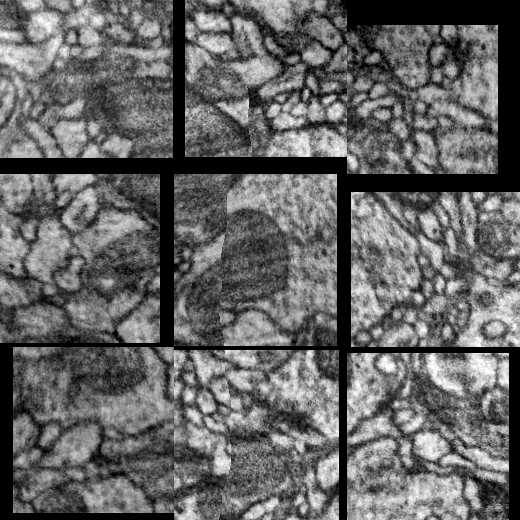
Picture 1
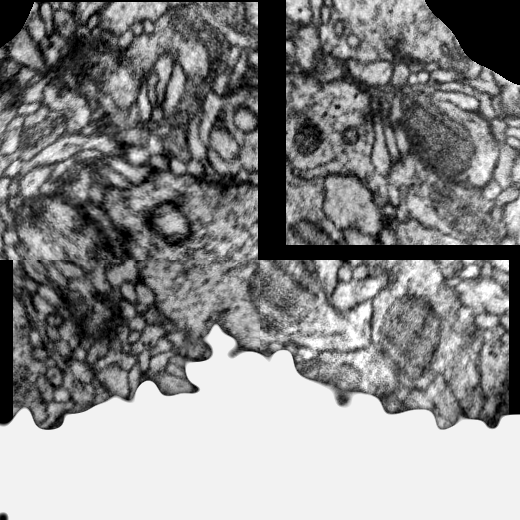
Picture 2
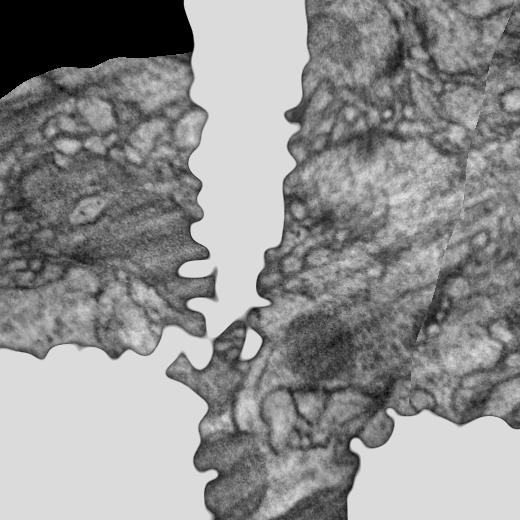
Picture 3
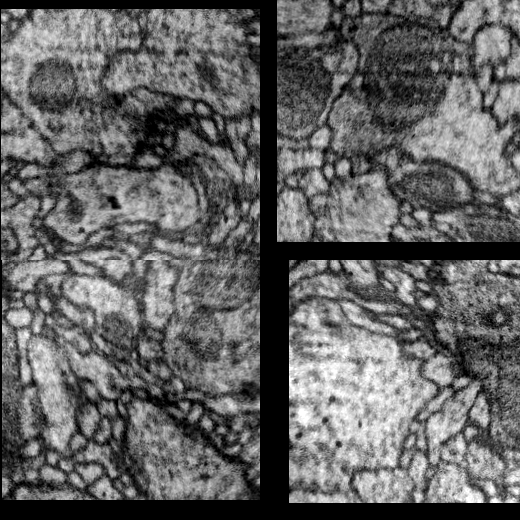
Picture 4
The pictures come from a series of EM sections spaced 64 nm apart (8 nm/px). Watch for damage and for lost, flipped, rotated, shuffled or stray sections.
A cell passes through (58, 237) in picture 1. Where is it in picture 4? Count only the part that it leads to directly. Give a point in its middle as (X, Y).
(451, 419)

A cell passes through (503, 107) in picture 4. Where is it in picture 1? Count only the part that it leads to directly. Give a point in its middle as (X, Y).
(253, 340)

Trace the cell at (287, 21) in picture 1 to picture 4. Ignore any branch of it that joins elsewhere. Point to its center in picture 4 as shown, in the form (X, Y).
(118, 316)

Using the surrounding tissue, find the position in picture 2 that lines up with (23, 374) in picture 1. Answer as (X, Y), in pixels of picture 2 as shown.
(467, 388)

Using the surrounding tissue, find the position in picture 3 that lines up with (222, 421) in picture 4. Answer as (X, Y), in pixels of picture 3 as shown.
(385, 105)

